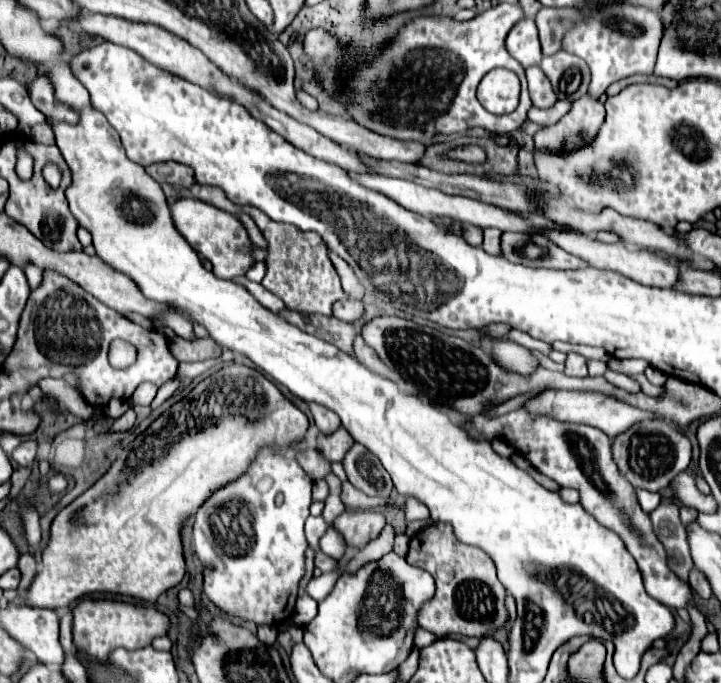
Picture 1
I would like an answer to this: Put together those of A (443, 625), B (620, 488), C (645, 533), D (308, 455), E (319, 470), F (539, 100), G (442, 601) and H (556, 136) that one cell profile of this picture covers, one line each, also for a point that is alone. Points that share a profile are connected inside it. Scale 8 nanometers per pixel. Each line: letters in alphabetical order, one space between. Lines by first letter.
A G
B C
D E
F
H

